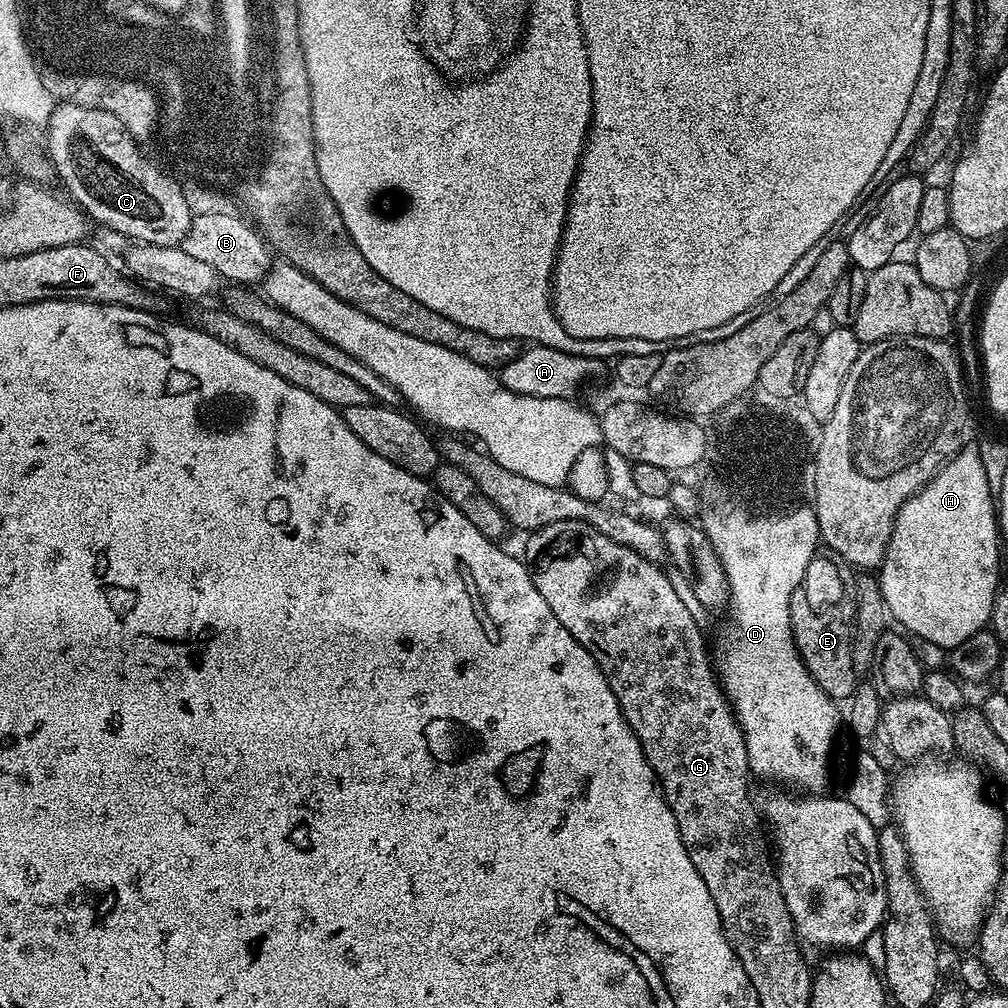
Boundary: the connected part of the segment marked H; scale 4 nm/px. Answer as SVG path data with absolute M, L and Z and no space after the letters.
M965 446L926 487L914 493L898 510L884 561L878 569L882 598L889 617L895 623L897 620L905 633L934 642L945 650L953 650L974 634L987 629L996 594L1002 584L1000 547L998 508L990 482L986 482L979 447Z

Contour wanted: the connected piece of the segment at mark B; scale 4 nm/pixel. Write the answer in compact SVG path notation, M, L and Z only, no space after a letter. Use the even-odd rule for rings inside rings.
M204 212L201 216L200 213L193 215L190 230L186 230L182 246L186 254L214 266L214 270L218 270L218 274L225 281L233 280L233 285L236 286L259 285L270 271L270 248L265 237L247 219L245 220L232 212Z

